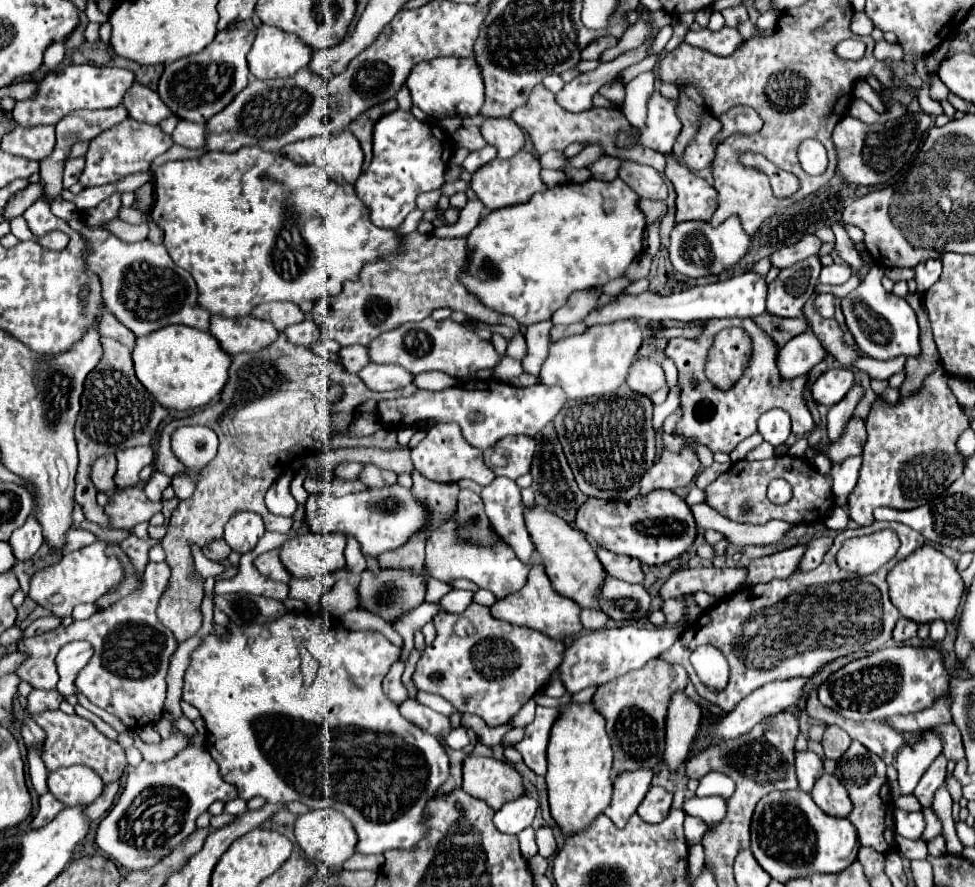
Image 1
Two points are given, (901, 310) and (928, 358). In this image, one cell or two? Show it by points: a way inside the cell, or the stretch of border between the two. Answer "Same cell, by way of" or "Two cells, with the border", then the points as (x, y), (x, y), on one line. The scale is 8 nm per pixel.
Two cells, with the border (906, 298), (917, 316), (920, 329), (920, 353), (907, 358)

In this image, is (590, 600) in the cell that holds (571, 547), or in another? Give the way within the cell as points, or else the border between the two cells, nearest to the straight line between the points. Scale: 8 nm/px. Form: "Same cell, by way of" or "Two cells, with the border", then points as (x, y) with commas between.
Same cell, by way of (585, 573)

